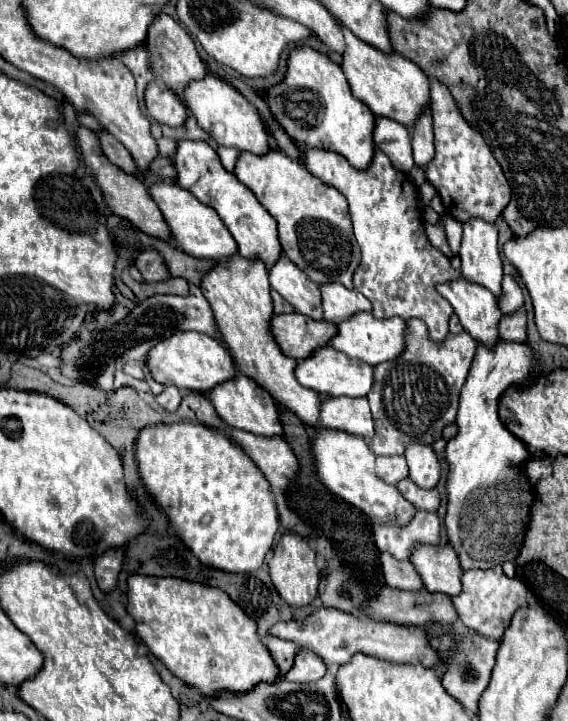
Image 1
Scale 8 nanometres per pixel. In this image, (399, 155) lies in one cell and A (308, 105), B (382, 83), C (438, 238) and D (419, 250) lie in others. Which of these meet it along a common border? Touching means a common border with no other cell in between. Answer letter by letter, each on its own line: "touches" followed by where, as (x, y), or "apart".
A: touches (373, 133)
B: touches (395, 121)
C: apart
D: touches (391, 161)

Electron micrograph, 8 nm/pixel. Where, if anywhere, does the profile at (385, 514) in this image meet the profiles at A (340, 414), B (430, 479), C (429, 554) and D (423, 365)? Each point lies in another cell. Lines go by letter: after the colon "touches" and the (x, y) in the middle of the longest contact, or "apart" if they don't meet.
A: touches (346, 432)
B: apart
C: apart
D: touches (371, 448)

